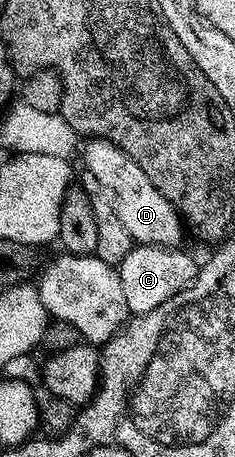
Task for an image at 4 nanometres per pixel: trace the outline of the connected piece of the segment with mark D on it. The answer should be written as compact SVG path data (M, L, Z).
M91 136L87 141L90 142L87 145L85 142L80 149L80 157L82 153L82 161L86 164L85 172L96 175L96 183L104 187L112 203L112 211L116 211L116 219L124 223L124 231L128 231L128 235L132 235L134 242L140 245L181 246L184 222L174 210L174 205L168 203L156 187L152 187L152 179L148 179L138 164L110 141L96 136Z

